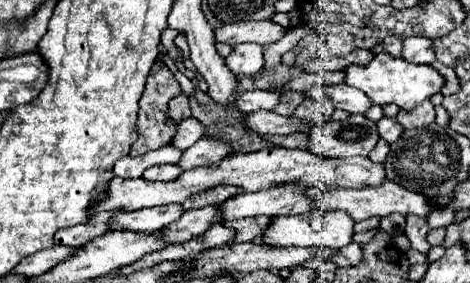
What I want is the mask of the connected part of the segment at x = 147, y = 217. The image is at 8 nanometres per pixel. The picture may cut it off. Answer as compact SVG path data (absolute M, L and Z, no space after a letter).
M160 205L152 209L140 209L140 211L128 211L118 213L112 229L116 231L158 231L164 229L168 223L174 223L184 213L182 205Z

